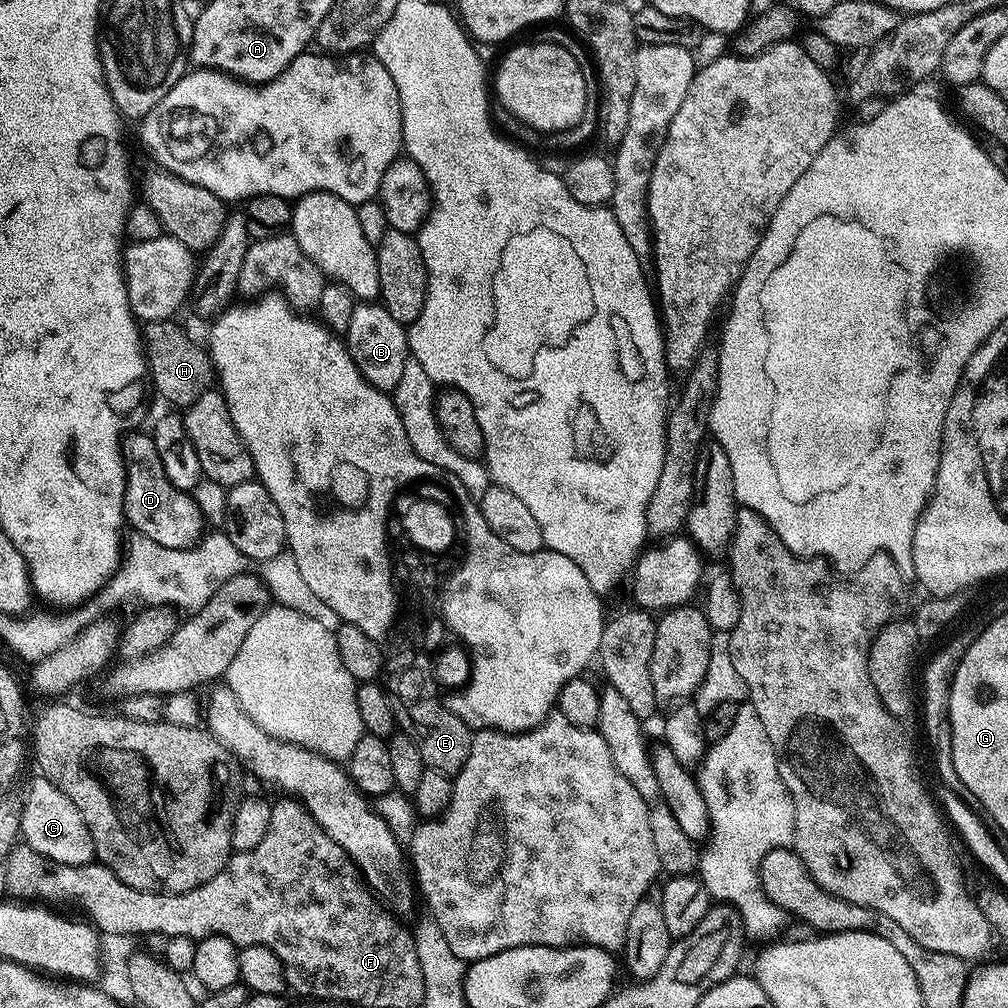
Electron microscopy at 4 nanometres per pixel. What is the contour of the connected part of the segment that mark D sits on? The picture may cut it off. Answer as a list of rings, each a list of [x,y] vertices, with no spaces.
[[[132,430],[123,437],[122,459],[124,461],[124,518],[131,527],[142,533],[146,538],[154,538],[158,546],[171,548],[195,548],[205,535],[206,518],[201,515],[195,499],[189,493],[178,490],[166,478],[166,469],[162,467],[162,458],[158,458],[158,450],[152,452],[154,442],[147,431]]]

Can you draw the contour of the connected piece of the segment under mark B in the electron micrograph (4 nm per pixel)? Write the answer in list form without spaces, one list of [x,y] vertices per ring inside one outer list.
[[[360,302],[355,305],[346,331],[348,353],[354,358],[358,370],[378,390],[391,394],[402,379],[402,369],[410,358],[408,330],[399,324],[380,302]]]

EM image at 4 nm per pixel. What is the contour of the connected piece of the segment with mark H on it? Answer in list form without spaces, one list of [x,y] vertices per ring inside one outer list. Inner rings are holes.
[[[148,322],[142,328],[142,345],[146,361],[146,372],[150,384],[160,391],[164,400],[177,404],[177,409],[187,409],[203,392],[209,391],[214,384],[214,369],[212,357],[208,355],[207,347],[195,344],[188,336],[172,329],[168,322]]]

